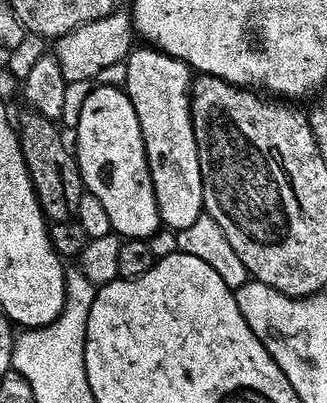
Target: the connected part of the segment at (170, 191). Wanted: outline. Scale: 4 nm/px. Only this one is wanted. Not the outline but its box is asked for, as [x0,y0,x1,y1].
[122,48,204,231]

